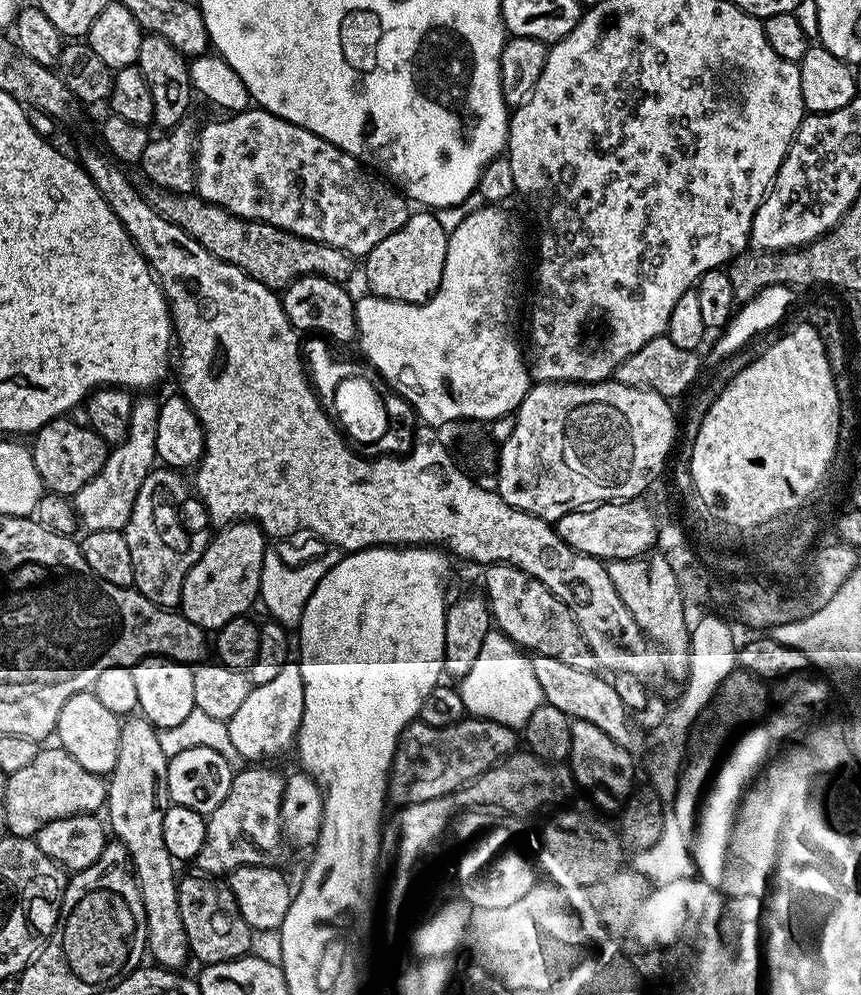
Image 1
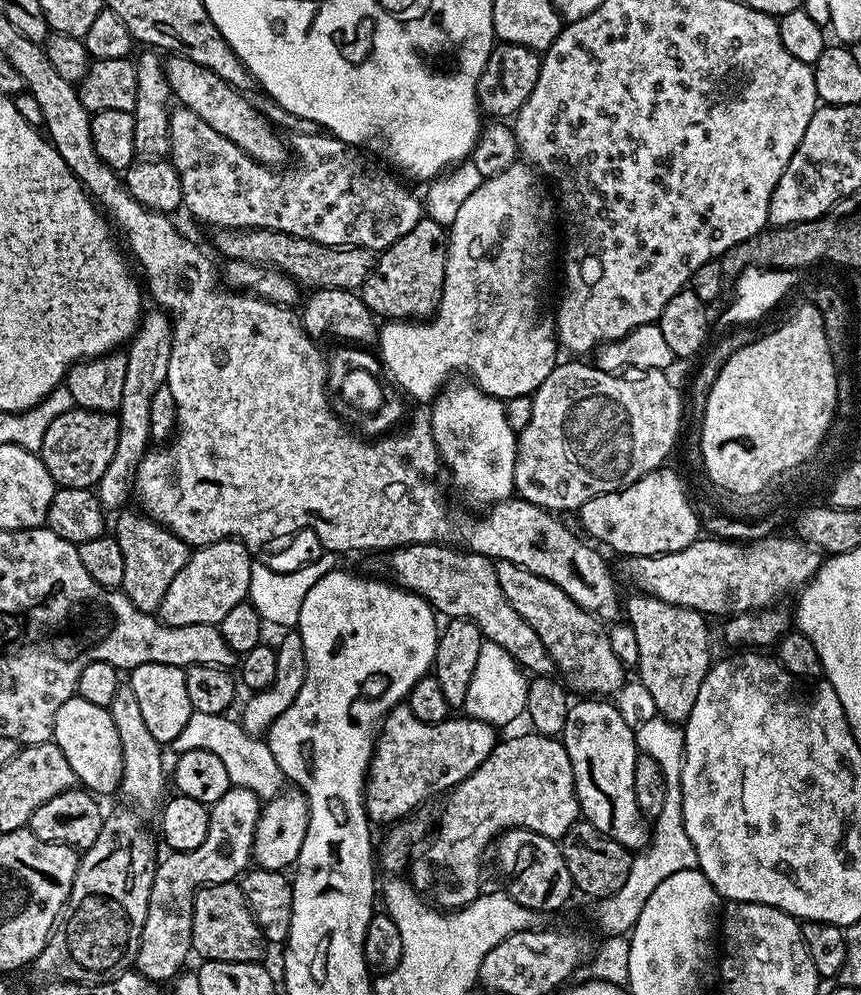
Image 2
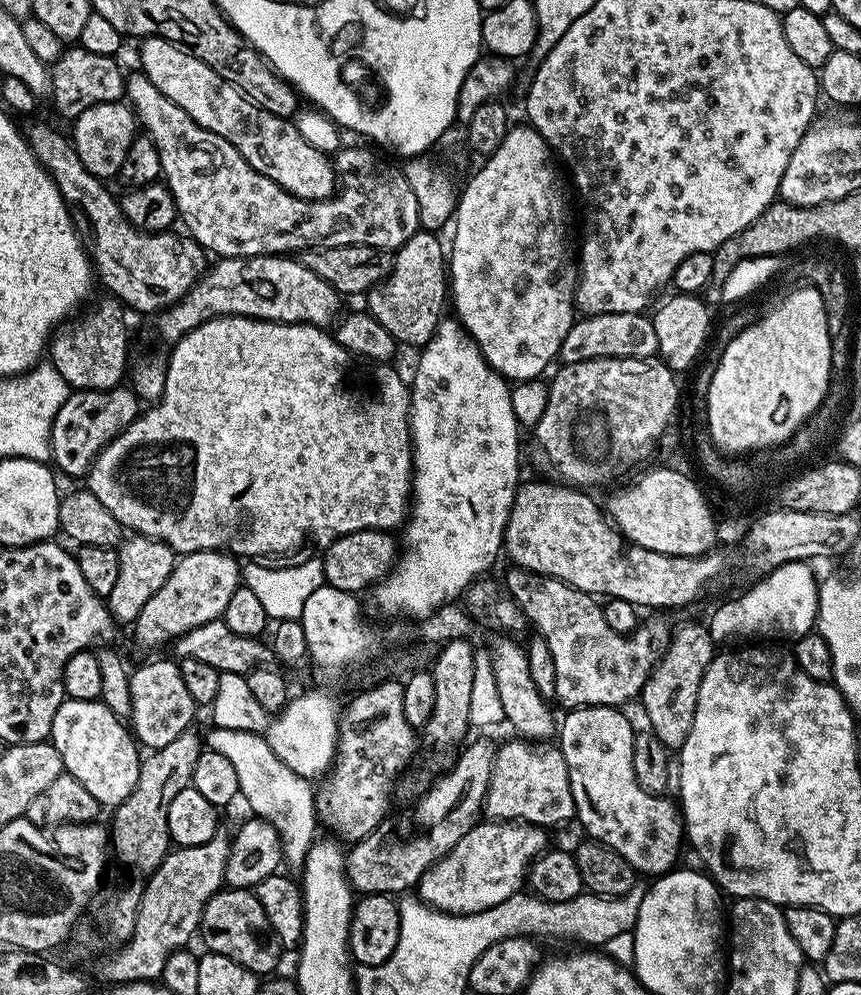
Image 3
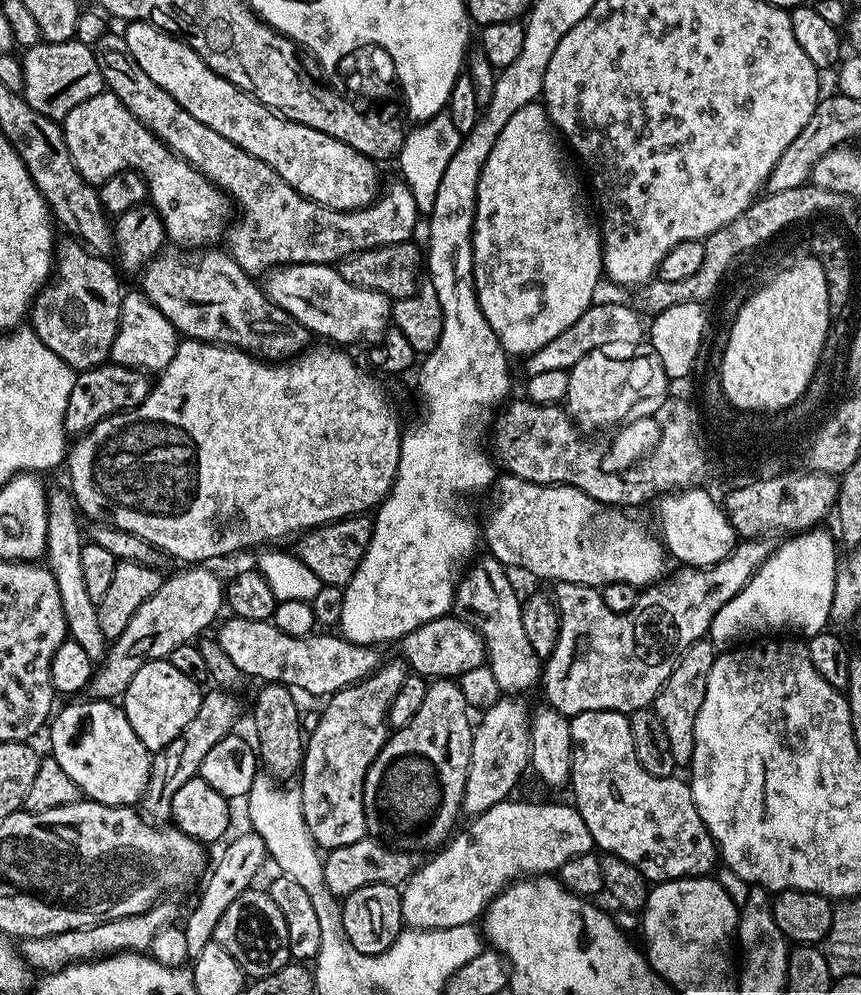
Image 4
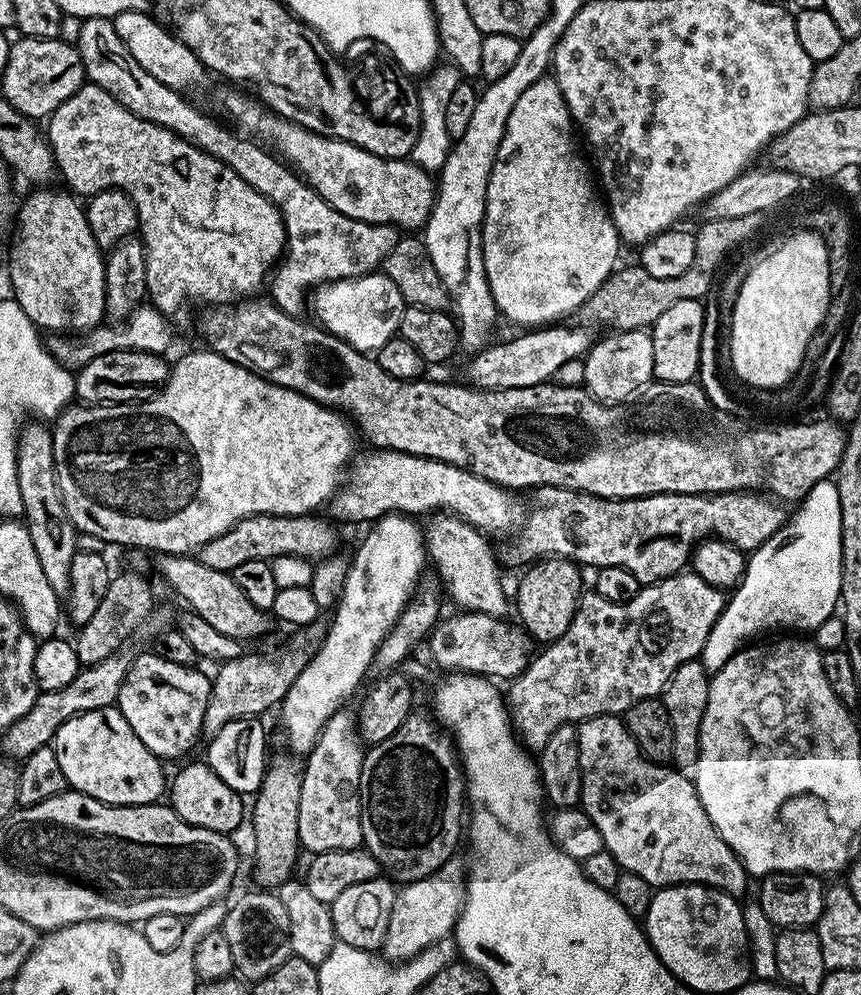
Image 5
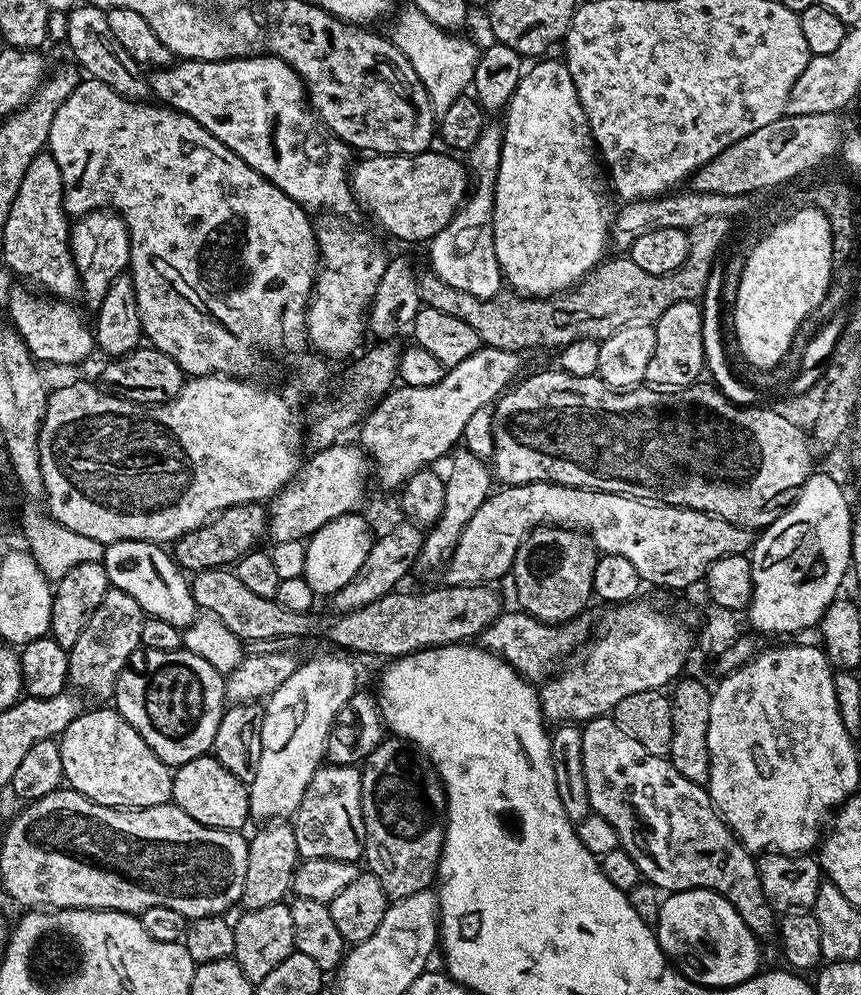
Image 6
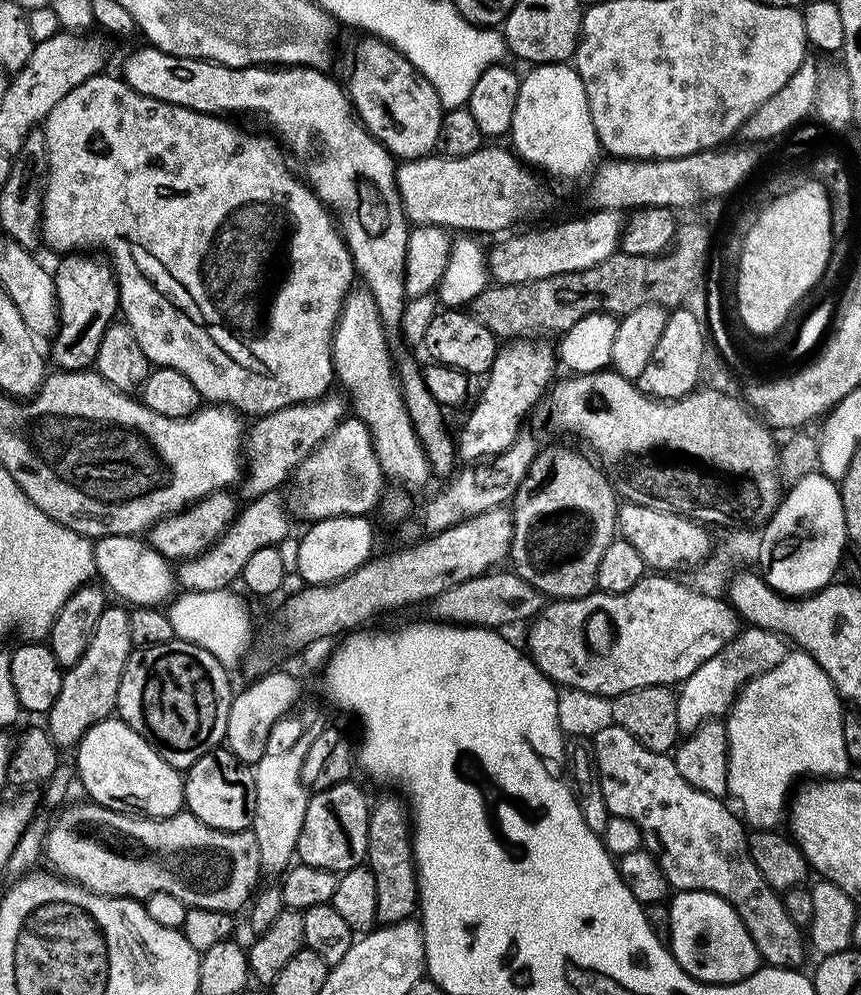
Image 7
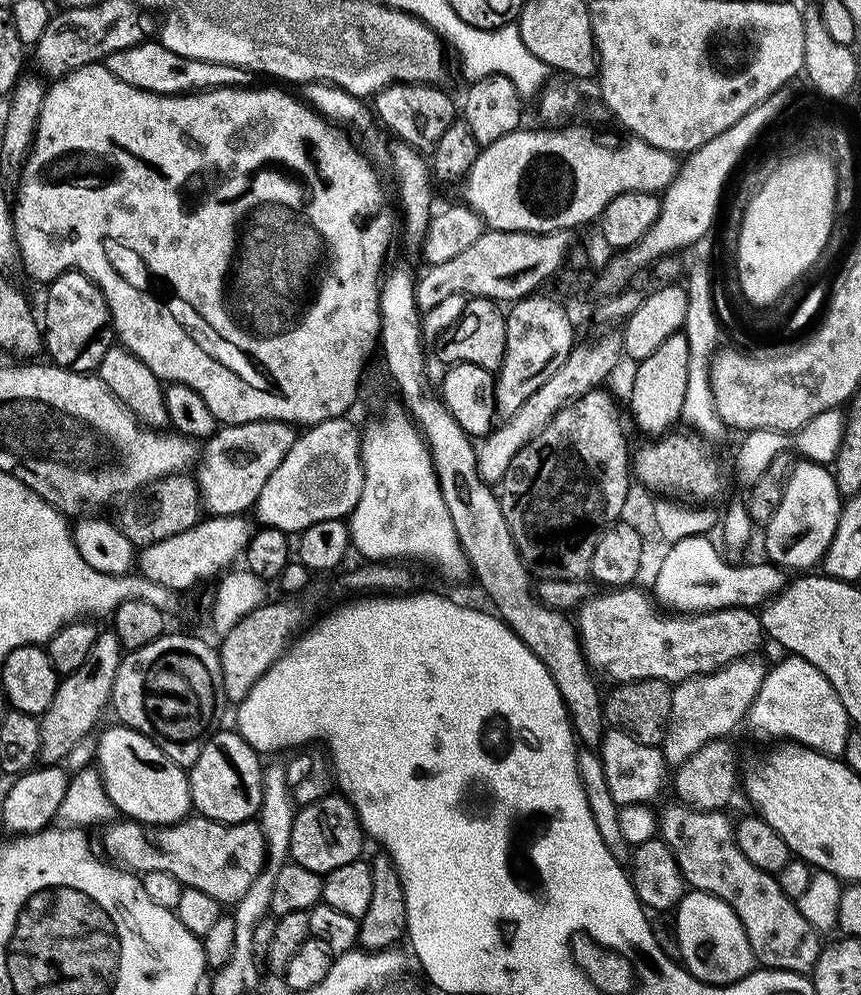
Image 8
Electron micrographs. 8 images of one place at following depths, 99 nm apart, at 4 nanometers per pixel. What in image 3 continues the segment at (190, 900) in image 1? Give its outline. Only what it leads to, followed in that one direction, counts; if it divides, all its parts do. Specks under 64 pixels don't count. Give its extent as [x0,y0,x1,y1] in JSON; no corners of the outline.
[198,886,280,974]

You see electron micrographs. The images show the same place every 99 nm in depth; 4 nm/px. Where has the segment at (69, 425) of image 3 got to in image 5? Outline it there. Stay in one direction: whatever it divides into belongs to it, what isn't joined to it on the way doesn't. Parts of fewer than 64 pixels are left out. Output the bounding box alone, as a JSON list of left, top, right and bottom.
[75,348,170,404]

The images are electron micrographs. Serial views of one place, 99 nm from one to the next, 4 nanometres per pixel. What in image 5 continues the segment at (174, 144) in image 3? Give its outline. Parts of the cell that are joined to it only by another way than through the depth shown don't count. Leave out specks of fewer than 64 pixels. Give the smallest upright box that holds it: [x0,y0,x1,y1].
[75,16,398,317]

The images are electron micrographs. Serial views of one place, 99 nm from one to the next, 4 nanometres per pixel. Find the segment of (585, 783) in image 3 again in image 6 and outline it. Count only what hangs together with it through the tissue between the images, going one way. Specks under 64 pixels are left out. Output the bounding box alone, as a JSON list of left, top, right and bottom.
[580,715,778,938]

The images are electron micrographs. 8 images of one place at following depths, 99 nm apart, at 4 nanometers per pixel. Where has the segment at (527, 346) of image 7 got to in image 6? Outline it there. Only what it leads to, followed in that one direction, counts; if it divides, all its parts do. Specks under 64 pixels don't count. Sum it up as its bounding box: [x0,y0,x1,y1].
[416,446,494,572]

